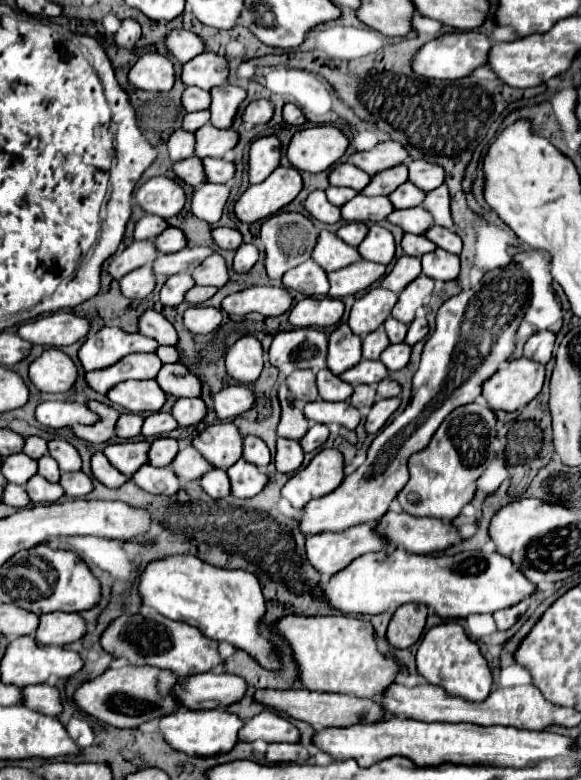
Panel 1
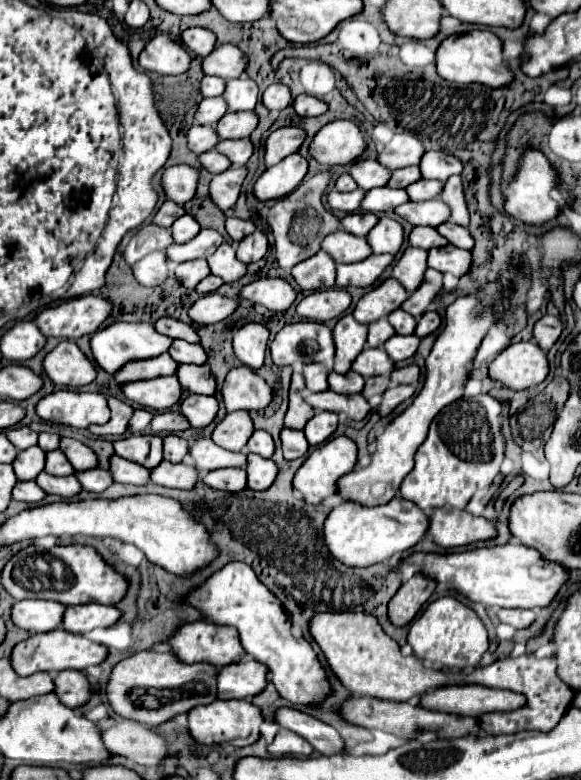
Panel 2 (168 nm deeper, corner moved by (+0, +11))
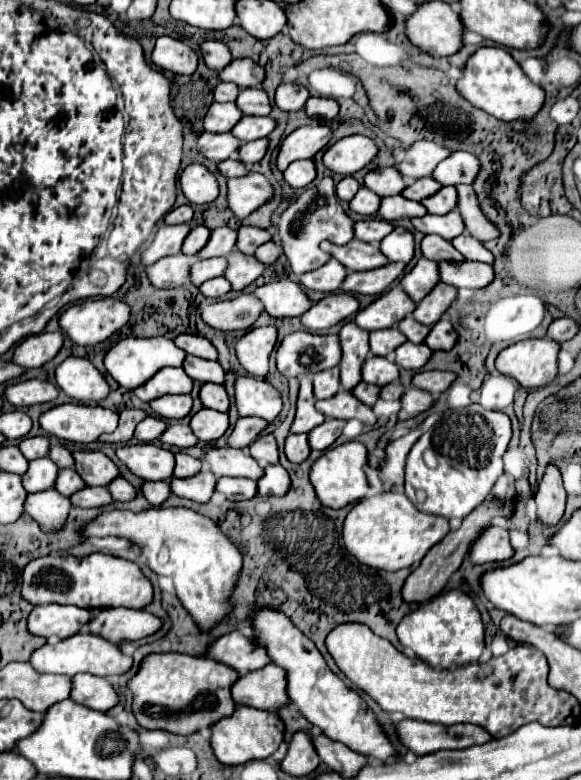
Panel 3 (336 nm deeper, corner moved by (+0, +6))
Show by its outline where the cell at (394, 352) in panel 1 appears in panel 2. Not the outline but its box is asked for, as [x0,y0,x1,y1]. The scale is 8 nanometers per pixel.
[384,334,420,362]

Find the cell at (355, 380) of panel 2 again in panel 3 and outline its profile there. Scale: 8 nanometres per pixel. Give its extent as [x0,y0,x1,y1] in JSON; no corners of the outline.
[354,383,380,407]

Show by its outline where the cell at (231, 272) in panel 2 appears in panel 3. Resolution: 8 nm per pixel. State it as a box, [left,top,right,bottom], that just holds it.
[226,251,268,291]

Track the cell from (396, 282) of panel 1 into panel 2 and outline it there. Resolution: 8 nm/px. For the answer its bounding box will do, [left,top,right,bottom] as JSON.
[392,246,428,292]

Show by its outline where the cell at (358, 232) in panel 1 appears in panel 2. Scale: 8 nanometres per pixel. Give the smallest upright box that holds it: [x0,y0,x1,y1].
[340,212,378,236]

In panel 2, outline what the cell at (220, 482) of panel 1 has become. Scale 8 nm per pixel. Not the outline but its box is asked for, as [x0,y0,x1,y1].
[204,468,246,492]

